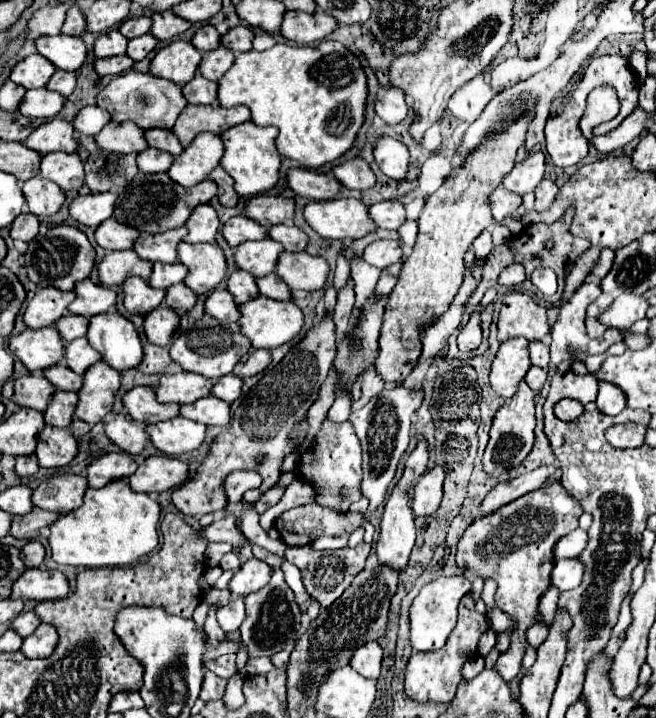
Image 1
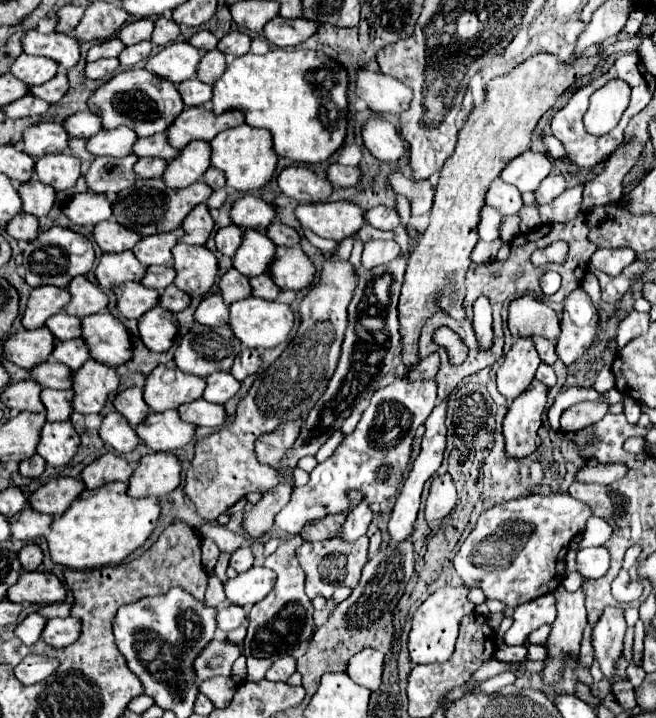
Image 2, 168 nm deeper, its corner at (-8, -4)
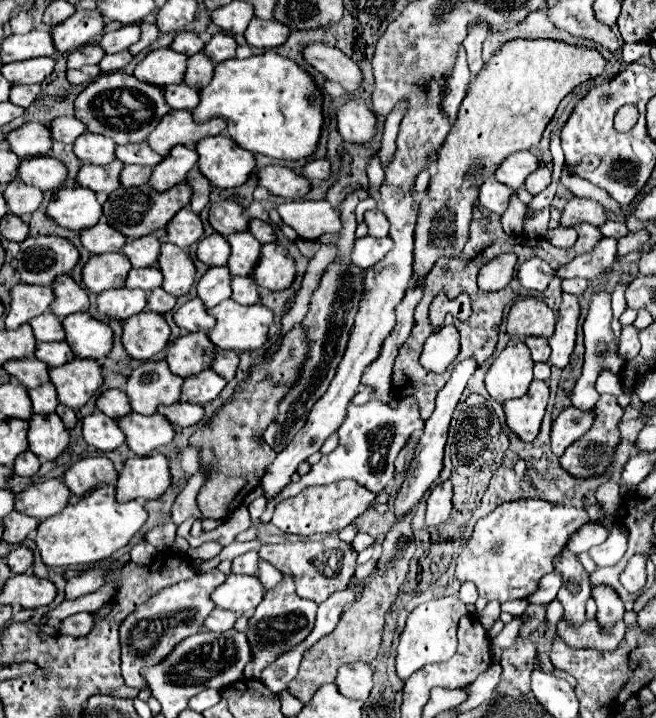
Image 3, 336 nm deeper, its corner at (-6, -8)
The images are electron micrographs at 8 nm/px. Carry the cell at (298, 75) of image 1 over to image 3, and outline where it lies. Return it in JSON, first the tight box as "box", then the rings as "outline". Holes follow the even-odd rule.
{"box":[192,50,324,160],"outline":[[[268,50],[264,54],[246,58],[246,60],[232,58],[232,60],[220,62],[214,70],[212,82],[200,90],[200,104],[192,114],[196,122],[224,118],[228,122],[230,138],[254,154],[266,154],[278,160],[308,160],[316,152],[320,132],[324,126],[322,102],[324,102],[324,96],[316,80],[304,68],[300,68],[290,58],[284,58],[274,50]]]}

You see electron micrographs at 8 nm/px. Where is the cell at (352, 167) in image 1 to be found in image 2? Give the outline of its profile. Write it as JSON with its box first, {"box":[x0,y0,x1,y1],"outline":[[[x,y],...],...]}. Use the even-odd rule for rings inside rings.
{"box":[326,164,360,188],"outline":[[[330,164],[326,170],[326,176],[334,188],[338,186],[356,186],[360,182],[360,170],[352,166],[342,166],[342,164]]]}

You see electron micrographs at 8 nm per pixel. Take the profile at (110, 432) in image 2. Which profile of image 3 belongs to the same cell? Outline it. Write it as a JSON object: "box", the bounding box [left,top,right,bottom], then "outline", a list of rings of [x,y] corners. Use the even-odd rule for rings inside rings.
{"box":[82,412,124,452],"outline":[[[94,412],[82,418],[82,434],[88,446],[94,446],[102,452],[112,452],[124,444],[124,432],[116,426],[116,420],[102,412]]]}

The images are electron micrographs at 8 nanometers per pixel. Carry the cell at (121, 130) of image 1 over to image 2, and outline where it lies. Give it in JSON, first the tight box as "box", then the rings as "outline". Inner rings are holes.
{"box":[86,126,138,158],"outline":[[[120,126],[114,130],[100,130],[86,142],[86,150],[94,156],[122,158],[126,154],[132,154],[132,146],[136,138],[138,136],[130,132],[126,126]]]}

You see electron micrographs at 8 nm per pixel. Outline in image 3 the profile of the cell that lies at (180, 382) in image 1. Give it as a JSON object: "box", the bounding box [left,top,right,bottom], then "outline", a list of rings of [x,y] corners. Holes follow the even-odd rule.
{"box":[126,360,184,414],"outline":[[[148,360],[132,370],[126,392],[130,406],[138,414],[154,414],[158,406],[176,404],[180,400],[184,378],[170,372],[166,360]]]}

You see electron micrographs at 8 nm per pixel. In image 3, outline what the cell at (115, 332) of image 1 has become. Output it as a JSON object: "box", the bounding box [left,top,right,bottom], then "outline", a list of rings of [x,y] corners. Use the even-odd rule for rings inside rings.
{"box":[62,312,114,360],"outline":[[[76,312],[64,318],[62,326],[66,330],[66,342],[78,358],[100,360],[110,354],[114,332],[106,322],[88,312]]]}

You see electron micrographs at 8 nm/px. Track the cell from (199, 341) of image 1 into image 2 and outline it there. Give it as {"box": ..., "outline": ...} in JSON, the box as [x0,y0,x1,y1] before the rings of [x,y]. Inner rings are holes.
{"box":[174,324,242,378],"outline":[[[196,324],[182,336],[174,362],[182,372],[206,378],[212,372],[228,372],[238,350],[242,350],[242,344],[230,334],[228,326],[208,328]]]}

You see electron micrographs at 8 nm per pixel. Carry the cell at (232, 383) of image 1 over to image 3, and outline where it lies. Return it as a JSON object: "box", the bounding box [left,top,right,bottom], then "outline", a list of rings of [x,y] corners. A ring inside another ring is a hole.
{"box":[180,370,226,404],"outline":[[[202,370],[200,374],[188,376],[184,386],[182,386],[182,398],[180,402],[190,402],[190,404],[206,404],[214,398],[220,396],[220,392],[224,390],[226,380],[220,378],[220,374],[216,374],[214,370]]]}

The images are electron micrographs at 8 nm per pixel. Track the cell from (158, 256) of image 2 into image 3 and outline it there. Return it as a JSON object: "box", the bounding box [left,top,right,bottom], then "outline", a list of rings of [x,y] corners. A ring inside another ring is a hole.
{"box":[124,230,164,268],"outline":[[[156,230],[148,236],[136,238],[136,240],[128,240],[124,244],[124,254],[130,258],[132,268],[148,268],[148,266],[156,266],[158,264],[158,256],[160,256],[160,238],[164,236],[164,230]]]}

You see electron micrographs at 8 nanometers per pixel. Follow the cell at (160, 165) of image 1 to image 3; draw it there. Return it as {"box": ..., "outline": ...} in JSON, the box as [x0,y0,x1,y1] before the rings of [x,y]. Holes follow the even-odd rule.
{"box":[120,166,152,188],"outline":[[[124,166],[122,174],[120,174],[120,182],[130,188],[130,186],[142,186],[148,182],[148,178],[152,176],[152,168],[150,166]]]}

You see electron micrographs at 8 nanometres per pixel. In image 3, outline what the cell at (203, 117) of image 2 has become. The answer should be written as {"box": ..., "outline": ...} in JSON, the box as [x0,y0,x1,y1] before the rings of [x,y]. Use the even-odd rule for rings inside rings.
{"box":[148,110,226,156],"outline":[[[174,110],[162,118],[162,122],[154,128],[154,132],[148,136],[148,144],[158,154],[166,156],[172,146],[184,144],[184,146],[196,146],[202,138],[218,136],[226,132],[224,118],[214,118],[204,124],[196,124],[192,114],[188,110]]]}

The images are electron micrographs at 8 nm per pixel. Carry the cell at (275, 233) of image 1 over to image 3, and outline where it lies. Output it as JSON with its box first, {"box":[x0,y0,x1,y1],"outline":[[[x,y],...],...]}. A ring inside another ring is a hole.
{"box":[248,220,276,244],"outline":[[[250,220],[250,226],[248,230],[254,234],[254,238],[262,244],[268,244],[268,242],[276,242],[276,232],[270,224],[262,222],[262,220]]]}

